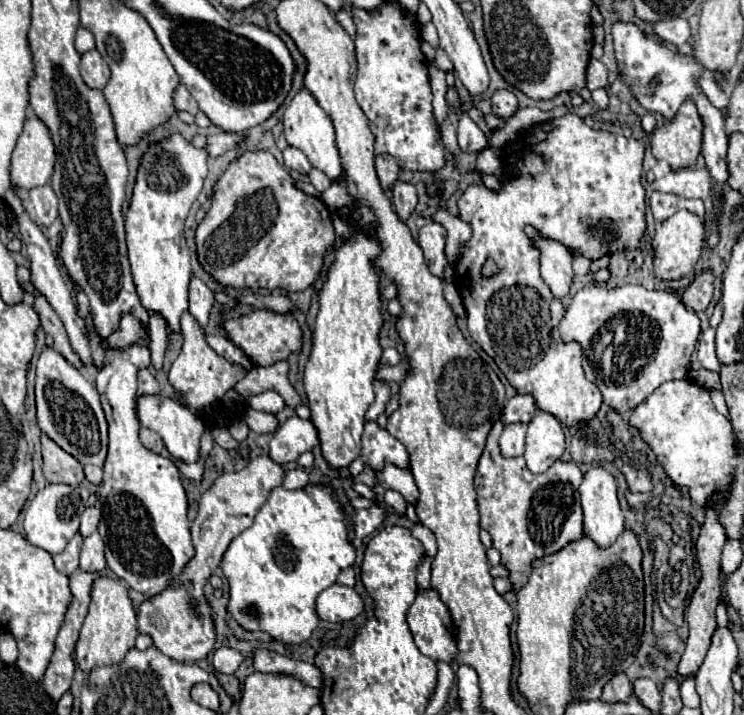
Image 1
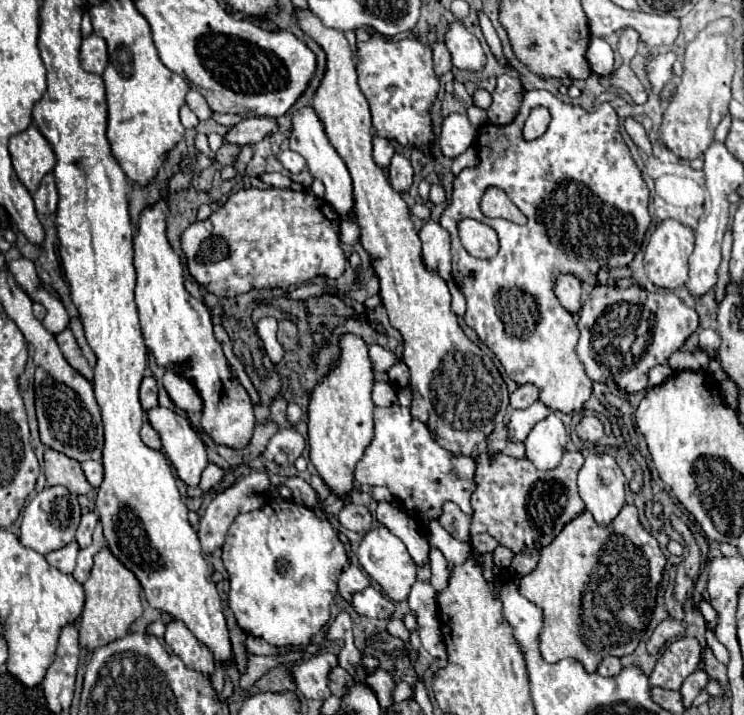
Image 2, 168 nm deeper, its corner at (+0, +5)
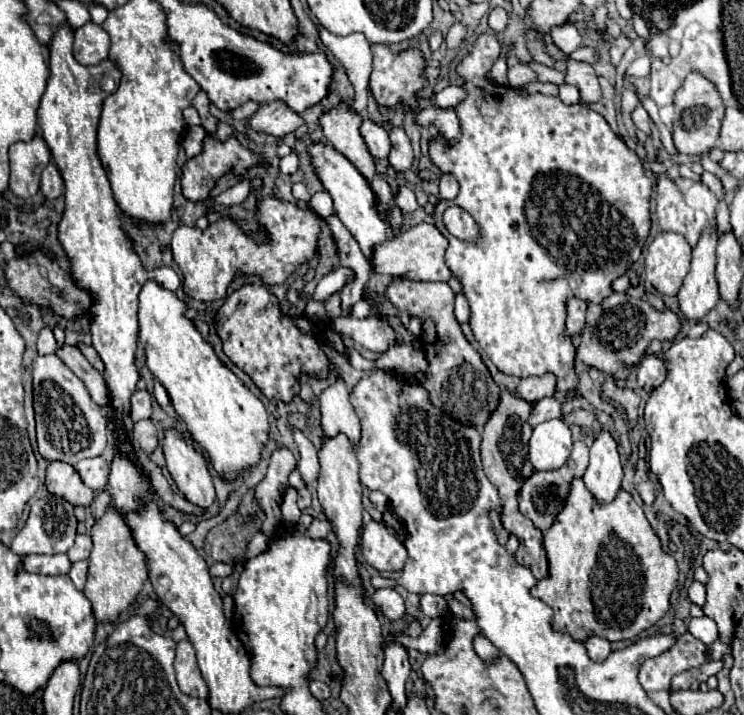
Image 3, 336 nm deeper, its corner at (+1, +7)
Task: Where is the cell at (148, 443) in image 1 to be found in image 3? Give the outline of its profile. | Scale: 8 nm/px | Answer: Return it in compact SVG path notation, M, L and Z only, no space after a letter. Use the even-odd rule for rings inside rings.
M142 419L132 425L132 439L144 453L152 453L158 447L158 433L150 419Z

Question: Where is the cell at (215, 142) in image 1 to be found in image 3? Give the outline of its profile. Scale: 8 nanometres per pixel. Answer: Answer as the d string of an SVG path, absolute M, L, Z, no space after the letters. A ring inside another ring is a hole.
M272 101L262 105L250 119L250 127L256 133L268 133L274 137L284 137L296 131L304 121L298 113L290 111L282 101Z

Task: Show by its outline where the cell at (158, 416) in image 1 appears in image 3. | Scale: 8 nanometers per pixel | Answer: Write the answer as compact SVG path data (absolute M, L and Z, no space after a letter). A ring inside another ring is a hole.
M176 427L166 429L162 449L168 471L184 497L198 507L210 507L216 499L216 493L204 455L196 451Z

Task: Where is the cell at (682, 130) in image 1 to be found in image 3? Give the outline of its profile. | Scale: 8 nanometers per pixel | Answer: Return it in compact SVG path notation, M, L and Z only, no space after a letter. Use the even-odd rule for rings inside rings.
M690 71L682 87L676 91L674 107L676 107L676 117L672 123L672 139L674 139L678 153L684 153L684 155L708 153L716 145L716 139L720 135L720 125L724 119L724 111L726 111L716 85L710 79L706 79L702 73Z

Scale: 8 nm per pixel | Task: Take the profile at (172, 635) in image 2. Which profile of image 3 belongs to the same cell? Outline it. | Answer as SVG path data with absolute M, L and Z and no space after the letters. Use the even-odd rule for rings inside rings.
M188 639L178 641L176 645L176 679L178 685L184 693L192 695L192 697L200 697L200 699L208 699L208 685L198 669L196 663L196 651L192 647L192 643Z

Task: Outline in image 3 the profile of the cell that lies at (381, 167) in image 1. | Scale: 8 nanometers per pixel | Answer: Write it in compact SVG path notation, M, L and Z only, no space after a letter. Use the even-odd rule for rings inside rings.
M362 113L362 115L364 115L364 123L360 127L360 133L362 133L362 137L364 137L364 141L366 141L372 157L374 159L386 159L388 153L390 153L390 149L392 149L388 131L384 127L376 125L374 121L370 121L366 117L366 113Z

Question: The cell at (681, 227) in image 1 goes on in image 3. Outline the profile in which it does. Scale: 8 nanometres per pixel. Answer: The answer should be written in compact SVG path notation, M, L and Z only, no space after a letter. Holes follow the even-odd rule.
M664 231L648 247L646 255L646 279L654 285L654 289L662 295L676 295L682 279L690 269L692 247L680 235L672 231Z

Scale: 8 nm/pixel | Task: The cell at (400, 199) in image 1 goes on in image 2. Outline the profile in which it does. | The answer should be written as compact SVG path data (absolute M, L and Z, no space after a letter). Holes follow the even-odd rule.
M395 153L391 163L389 163L389 183L395 191L403 193L411 187L411 181L413 181L413 167L411 167L411 161L401 155L401 153Z

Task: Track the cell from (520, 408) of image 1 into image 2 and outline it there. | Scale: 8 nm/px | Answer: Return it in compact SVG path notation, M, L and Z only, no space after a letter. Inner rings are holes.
M519 385L511 395L513 409L527 409L531 403L539 399L539 389L535 385Z

